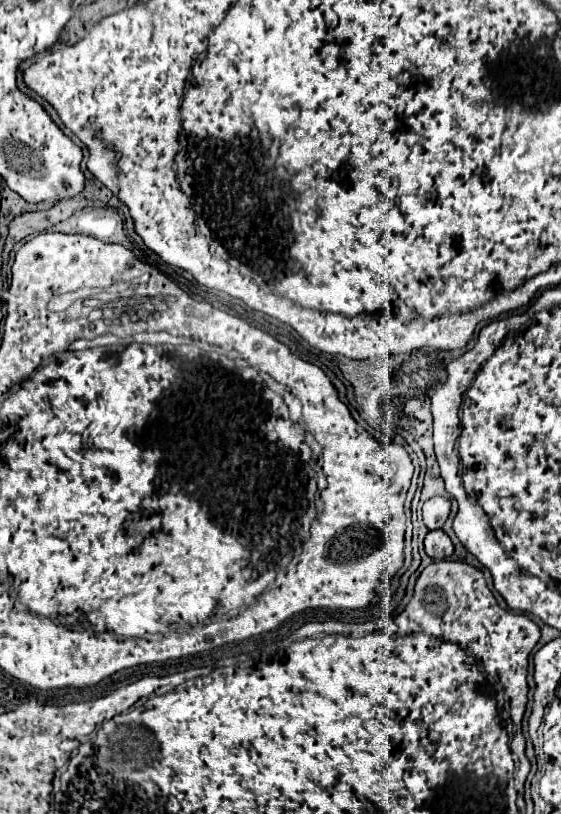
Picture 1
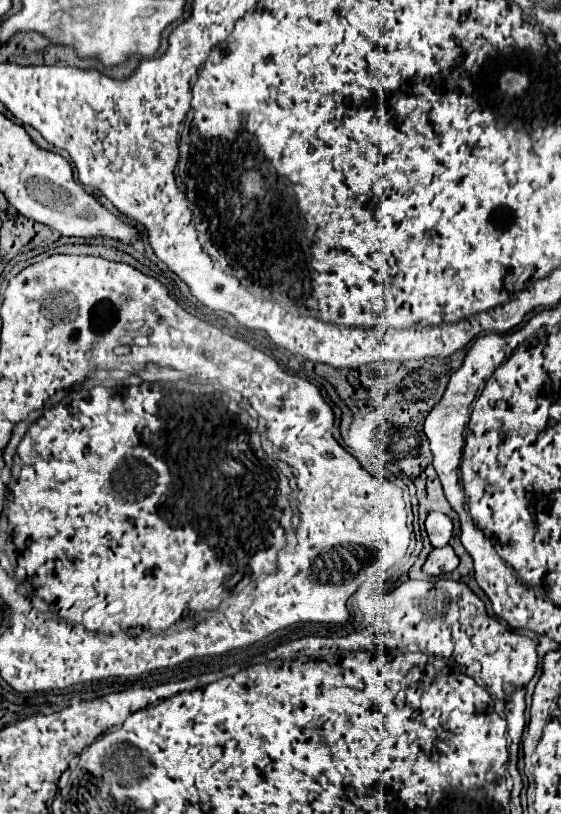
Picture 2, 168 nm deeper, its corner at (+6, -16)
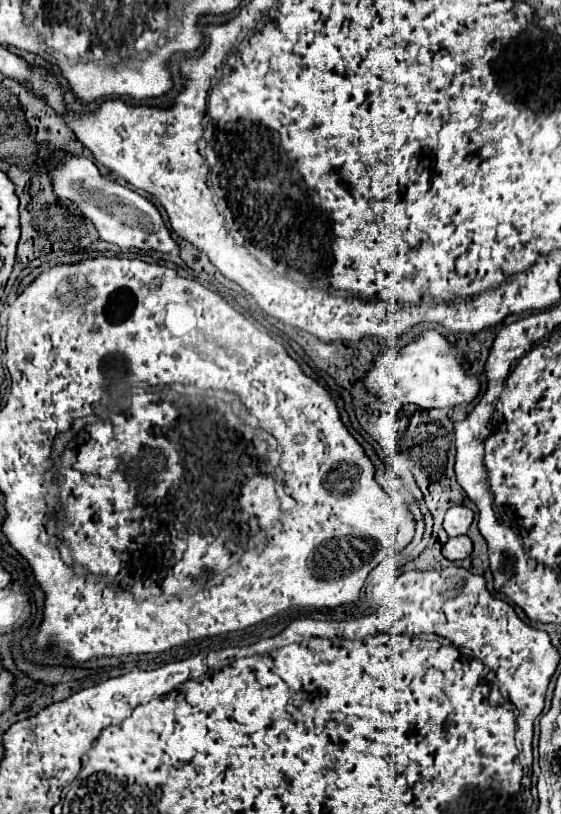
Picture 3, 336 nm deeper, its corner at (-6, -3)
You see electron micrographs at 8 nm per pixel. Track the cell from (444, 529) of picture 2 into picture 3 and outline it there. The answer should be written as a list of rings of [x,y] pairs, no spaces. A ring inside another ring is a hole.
[[[455,505],[447,511],[445,515],[445,523],[443,529],[447,531],[449,537],[459,537],[459,535],[467,535],[471,523],[473,523],[473,511],[465,505]]]

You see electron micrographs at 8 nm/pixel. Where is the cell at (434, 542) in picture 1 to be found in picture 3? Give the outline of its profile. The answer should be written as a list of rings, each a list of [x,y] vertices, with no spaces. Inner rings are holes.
[[[461,535],[461,537],[451,537],[445,547],[443,547],[443,555],[449,559],[449,561],[457,561],[457,559],[465,559],[469,557],[473,551],[473,543],[467,535]]]

